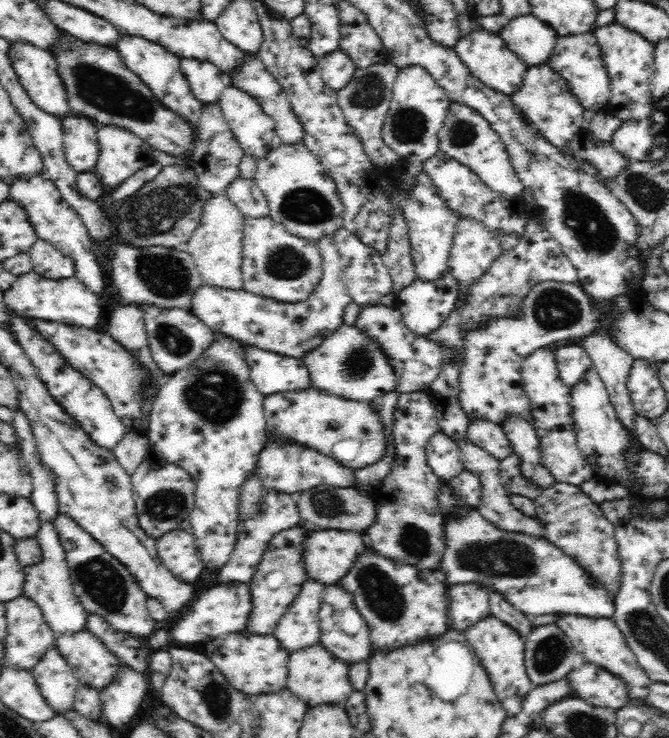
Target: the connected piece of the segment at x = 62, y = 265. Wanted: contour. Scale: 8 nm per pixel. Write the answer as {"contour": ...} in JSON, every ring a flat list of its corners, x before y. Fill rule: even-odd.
{"contour":[[36,240,29,255,33,270,47,279,69,279,76,274,74,261,44,240]]}

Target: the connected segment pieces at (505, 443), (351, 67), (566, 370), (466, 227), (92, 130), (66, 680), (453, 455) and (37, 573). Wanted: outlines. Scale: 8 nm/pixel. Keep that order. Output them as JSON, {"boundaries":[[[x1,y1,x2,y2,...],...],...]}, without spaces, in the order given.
{"boundaries":[[[472,418,466,437,500,460,511,455,510,441,506,439,501,425,495,422,485,418]],[[340,49,318,56,318,62,321,77,331,89,338,91,354,78,356,66,352,59]],[[581,344,561,345,554,350,558,376,566,387,574,387,586,370,592,366,592,359]],[[458,218,455,240,448,258,448,271,460,286,459,302,466,302,466,288,478,280,503,254,492,231,474,219]],[[70,114,62,120,64,128,64,153,67,163,78,173,92,172,97,166,99,147,98,125,82,117]],[[56,647,46,652,31,673,44,700,56,714,64,715,73,709,80,682]],[[440,430,430,437,425,451,429,467,442,482,450,482,464,470,457,441]],[[41,523,36,539,40,545,42,556,39,557,36,564,28,564,22,568,24,571,23,597,32,600,41,608,48,626,56,635,64,632,80,632,86,626,89,613,74,594,65,557,65,548,62,546,54,523]]]}

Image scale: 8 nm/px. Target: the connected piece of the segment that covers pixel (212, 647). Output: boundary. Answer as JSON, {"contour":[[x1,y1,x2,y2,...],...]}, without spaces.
{"contour":[[230,634,230,638,214,638,204,644,204,652,228,682,238,691,253,698,255,695,280,692,286,688,286,662,288,652,278,644,274,636,254,636,254,634]]}

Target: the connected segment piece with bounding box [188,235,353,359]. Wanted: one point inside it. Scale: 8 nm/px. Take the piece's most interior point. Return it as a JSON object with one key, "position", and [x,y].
{"position":[292,329]}

